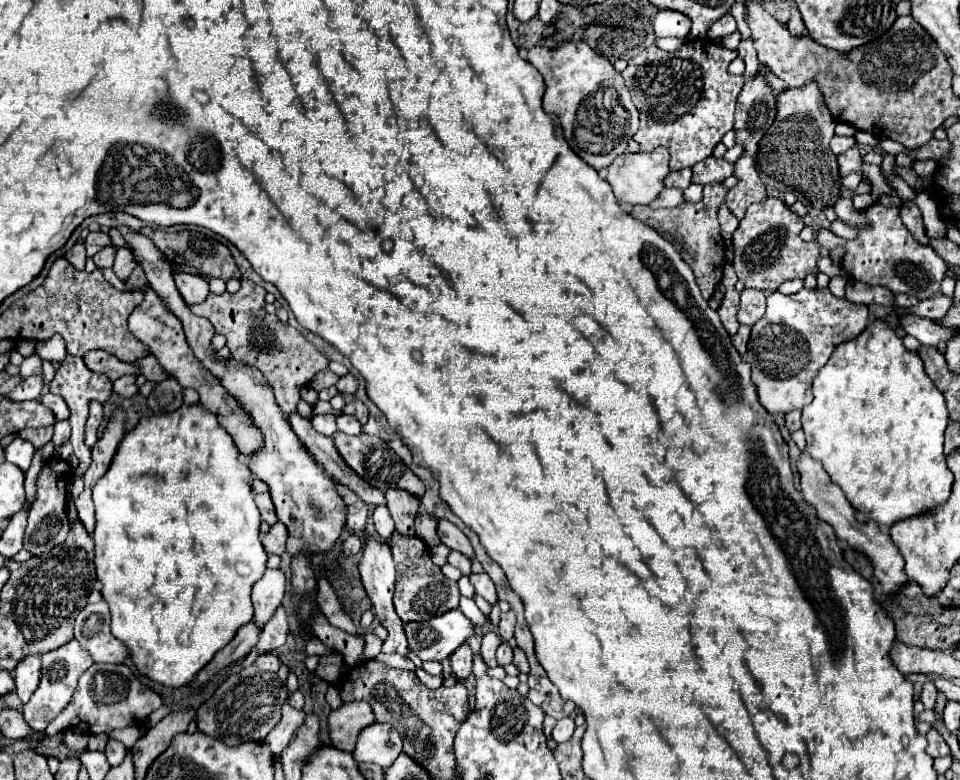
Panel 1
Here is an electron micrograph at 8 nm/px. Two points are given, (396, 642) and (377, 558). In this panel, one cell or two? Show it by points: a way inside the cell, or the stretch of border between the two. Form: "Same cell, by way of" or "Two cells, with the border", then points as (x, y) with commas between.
Same cell, by way of (395, 634)

